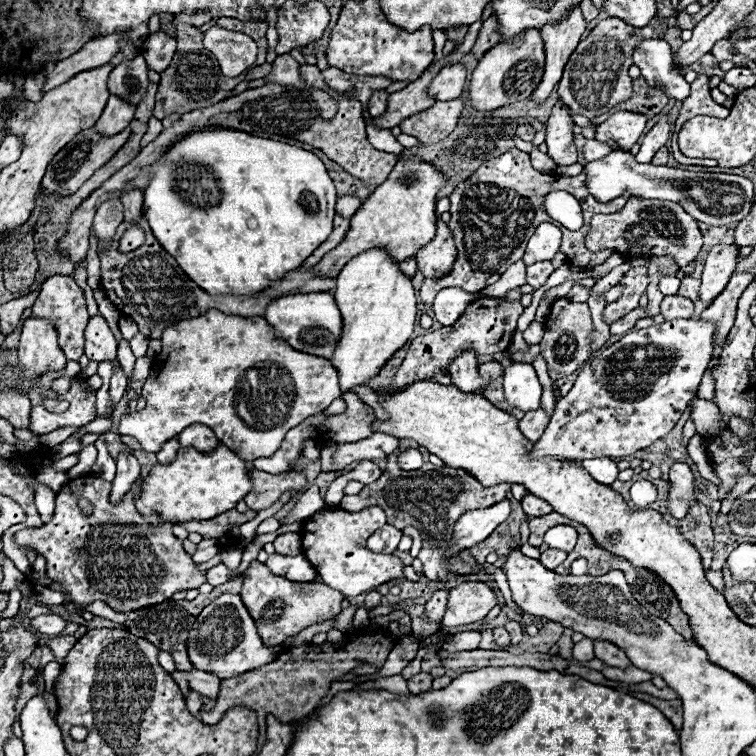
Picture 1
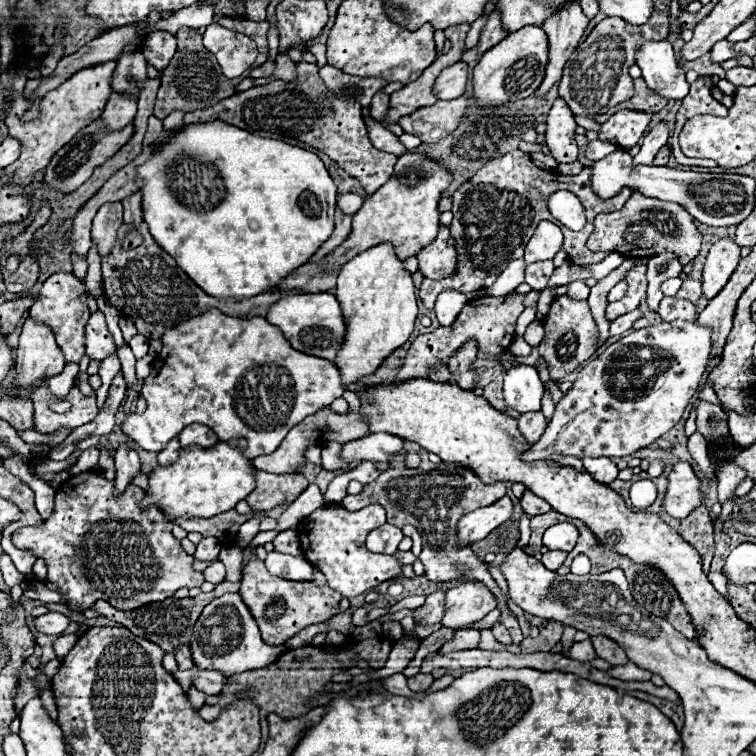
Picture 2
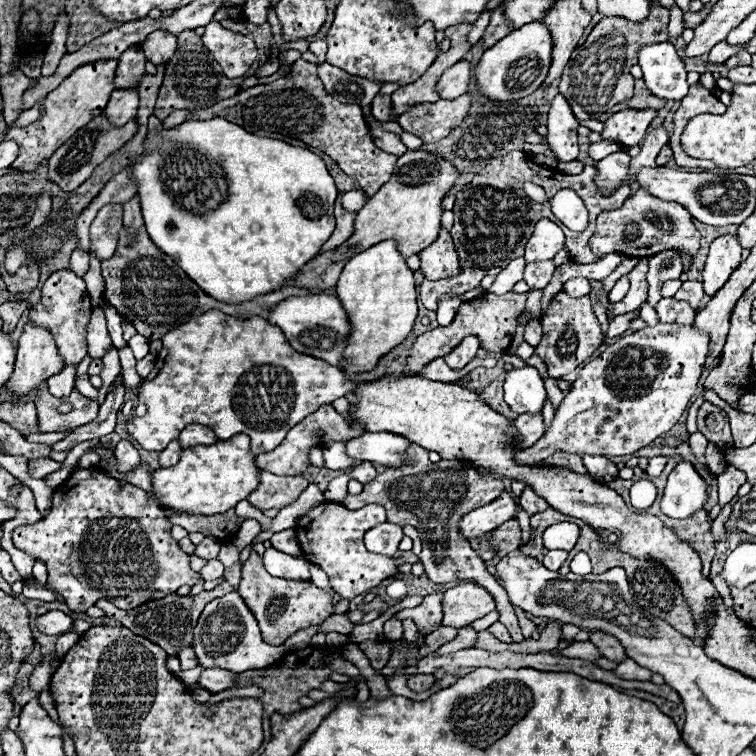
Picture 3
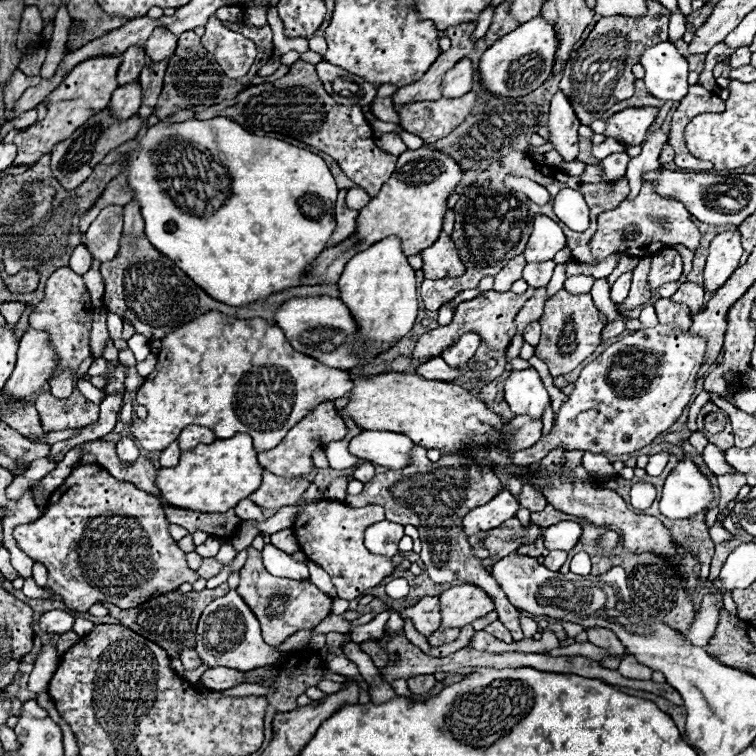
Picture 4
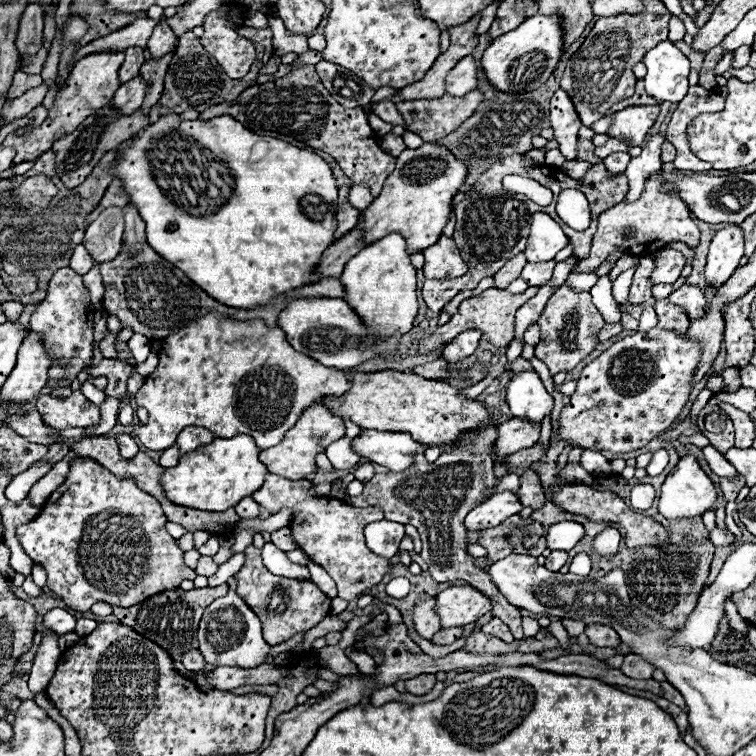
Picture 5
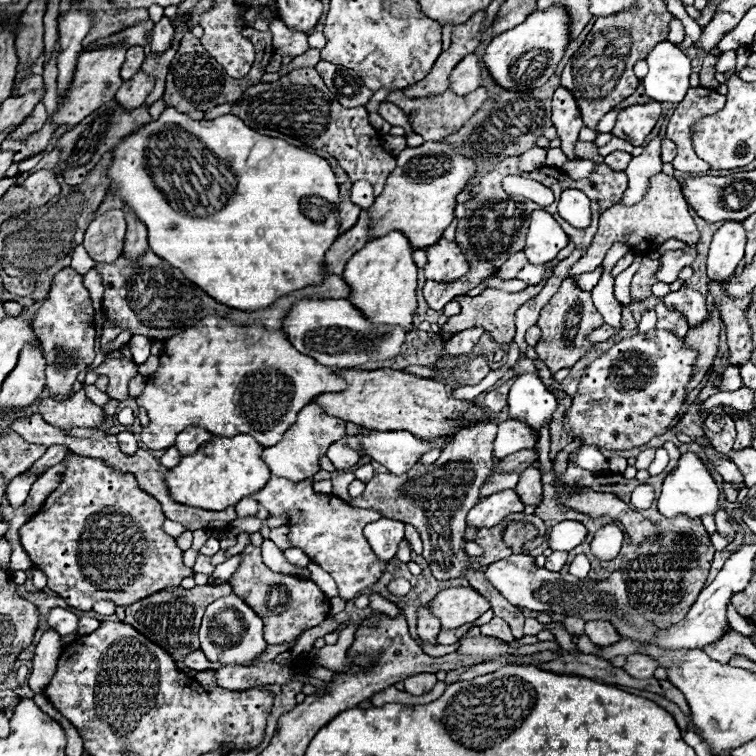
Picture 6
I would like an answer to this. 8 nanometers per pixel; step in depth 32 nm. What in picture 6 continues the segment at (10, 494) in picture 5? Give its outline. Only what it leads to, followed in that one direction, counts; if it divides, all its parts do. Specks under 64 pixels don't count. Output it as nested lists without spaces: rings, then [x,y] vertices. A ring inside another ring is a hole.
[[[16,476],[16,478],[8,484],[6,494],[8,494],[10,504],[12,504],[12,508],[14,508],[14,510],[16,510],[16,508],[20,508],[20,506],[24,504],[24,500],[28,498],[30,486],[32,486],[32,482],[34,482],[36,478],[38,478],[38,476]]]

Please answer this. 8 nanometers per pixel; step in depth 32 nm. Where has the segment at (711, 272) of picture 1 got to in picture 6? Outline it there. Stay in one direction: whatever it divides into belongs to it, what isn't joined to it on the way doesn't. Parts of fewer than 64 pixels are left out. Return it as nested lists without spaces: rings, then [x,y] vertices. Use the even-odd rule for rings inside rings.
[[[734,220],[724,222],[712,238],[708,254],[708,278],[718,278],[718,280],[730,278],[740,260],[744,258],[744,246],[746,246],[744,224]]]

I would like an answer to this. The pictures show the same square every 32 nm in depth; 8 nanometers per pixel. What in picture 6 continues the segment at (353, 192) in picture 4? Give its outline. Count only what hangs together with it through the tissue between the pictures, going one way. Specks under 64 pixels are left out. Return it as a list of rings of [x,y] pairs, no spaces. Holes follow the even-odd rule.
[[[358,180],[352,186],[352,202],[360,208],[370,208],[374,204],[374,188],[368,180]]]

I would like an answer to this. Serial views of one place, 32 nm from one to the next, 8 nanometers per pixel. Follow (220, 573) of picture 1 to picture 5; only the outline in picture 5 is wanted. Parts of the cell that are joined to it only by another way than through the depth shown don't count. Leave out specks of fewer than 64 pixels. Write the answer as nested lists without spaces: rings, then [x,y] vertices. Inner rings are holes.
[[[200,556],[198,560],[198,566],[196,566],[196,574],[202,574],[202,576],[212,576],[216,572],[218,564],[212,562],[210,556]]]

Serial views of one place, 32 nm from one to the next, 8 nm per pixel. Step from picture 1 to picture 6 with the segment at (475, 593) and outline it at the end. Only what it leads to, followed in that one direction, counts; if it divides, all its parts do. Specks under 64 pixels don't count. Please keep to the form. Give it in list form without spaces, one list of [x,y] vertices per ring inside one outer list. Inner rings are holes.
[[[446,588],[442,590],[432,602],[430,602],[430,612],[442,622],[442,630],[456,630],[462,624],[478,620],[486,610],[490,610],[490,604],[486,598],[482,598],[474,588]]]

